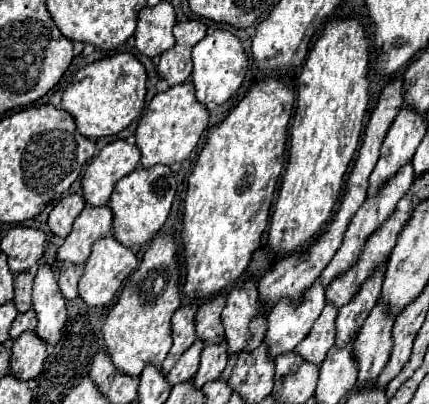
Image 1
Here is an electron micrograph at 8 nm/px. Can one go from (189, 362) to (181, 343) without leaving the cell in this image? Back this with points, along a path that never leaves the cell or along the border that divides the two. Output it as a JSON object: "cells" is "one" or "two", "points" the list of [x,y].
{"cells":"two","points":[[166,375],[179,361],[183,352],[188,350],[191,344],[198,339]]}

